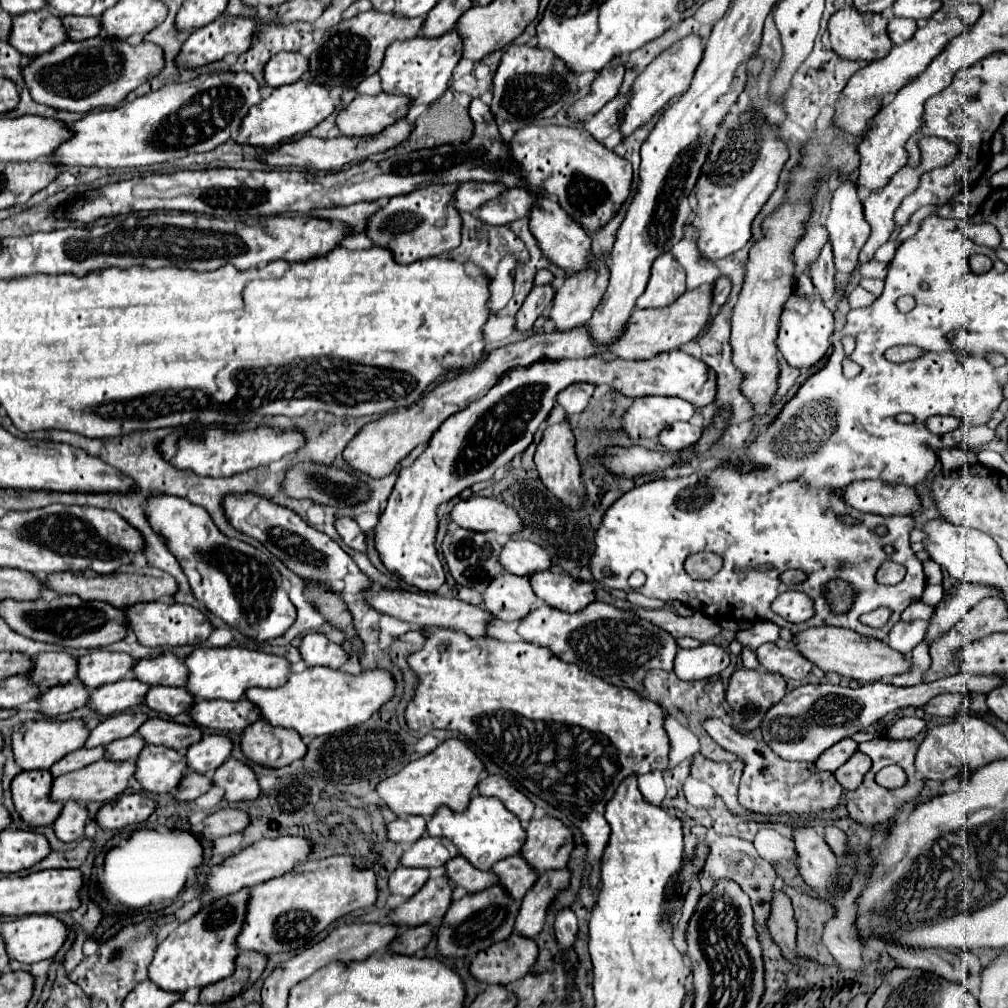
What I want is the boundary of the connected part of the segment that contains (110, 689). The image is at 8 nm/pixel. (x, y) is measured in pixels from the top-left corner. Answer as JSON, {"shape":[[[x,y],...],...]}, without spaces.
{"shape":[[[132,678],[118,680],[114,684],[104,684],[92,690],[86,706],[100,716],[112,716],[132,706],[138,706],[140,698],[148,690],[148,686],[144,686],[142,682],[132,682]]]}

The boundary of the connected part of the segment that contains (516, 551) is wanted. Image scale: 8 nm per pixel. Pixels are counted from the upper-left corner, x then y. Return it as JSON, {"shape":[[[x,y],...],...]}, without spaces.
{"shape":[[[508,540],[502,546],[498,562],[510,574],[518,572],[522,576],[530,576],[534,572],[550,568],[550,558],[546,550],[540,550],[540,546],[528,540]]]}

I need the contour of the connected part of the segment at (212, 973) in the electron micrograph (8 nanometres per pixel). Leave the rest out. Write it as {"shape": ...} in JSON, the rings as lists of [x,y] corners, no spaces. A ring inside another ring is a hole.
{"shape":[[[244,888],[228,898],[220,898],[204,906],[190,920],[182,922],[164,942],[158,944],[152,964],[148,966],[148,978],[168,992],[186,992],[188,988],[204,988],[212,982],[232,976],[236,960],[236,934],[240,932],[246,900],[250,890]]]}

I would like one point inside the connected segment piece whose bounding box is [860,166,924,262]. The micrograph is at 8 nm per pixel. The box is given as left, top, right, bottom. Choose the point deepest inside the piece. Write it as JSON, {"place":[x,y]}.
{"place":[879,207]}

